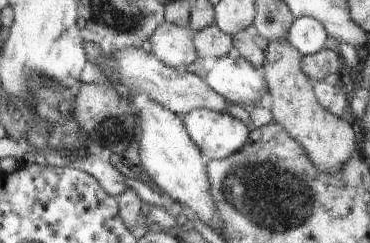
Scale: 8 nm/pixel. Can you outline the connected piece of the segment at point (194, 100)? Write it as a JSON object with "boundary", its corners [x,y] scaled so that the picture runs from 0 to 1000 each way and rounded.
{"boundary":[[[343,198],[300,222],[314,235],[303,272],[319,292],[327,350],[365,354],[378,383],[392,383],[397,399],[419,407],[430,432],[457,449],[465,465],[505,469],[527,449],[565,449],[578,465],[608,469],[627,424],[568,366],[543,317],[505,300],[497,284],[465,284],[443,267],[414,218],[400,222],[381,198]]]}

